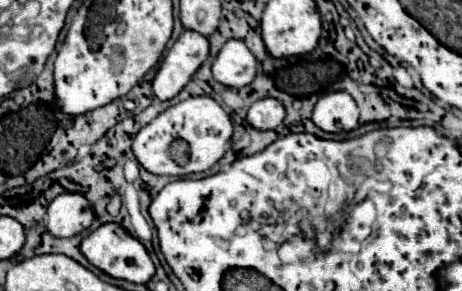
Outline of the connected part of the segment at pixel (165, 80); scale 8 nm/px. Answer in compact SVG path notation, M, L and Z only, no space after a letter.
M185 30L161 60L161 66L153 80L155 96L159 100L171 100L177 96L207 56L209 38L195 30Z

